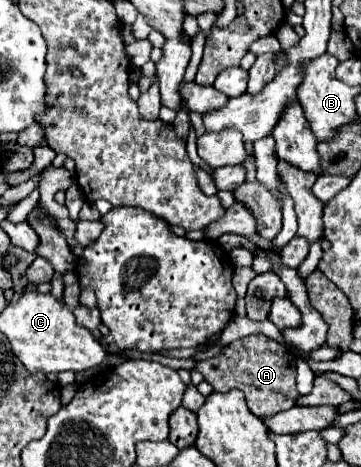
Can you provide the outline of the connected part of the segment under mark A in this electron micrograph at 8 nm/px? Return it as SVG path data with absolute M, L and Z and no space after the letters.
M253 334L235 340L229 346L225 346L221 354L197 362L193 370L201 372L203 378L217 392L241 388L245 392L249 410L257 418L265 418L281 410L289 410L291 406L295 406L295 400L299 396L299 392L295 392L295 358L283 344L267 338L265 334Z

